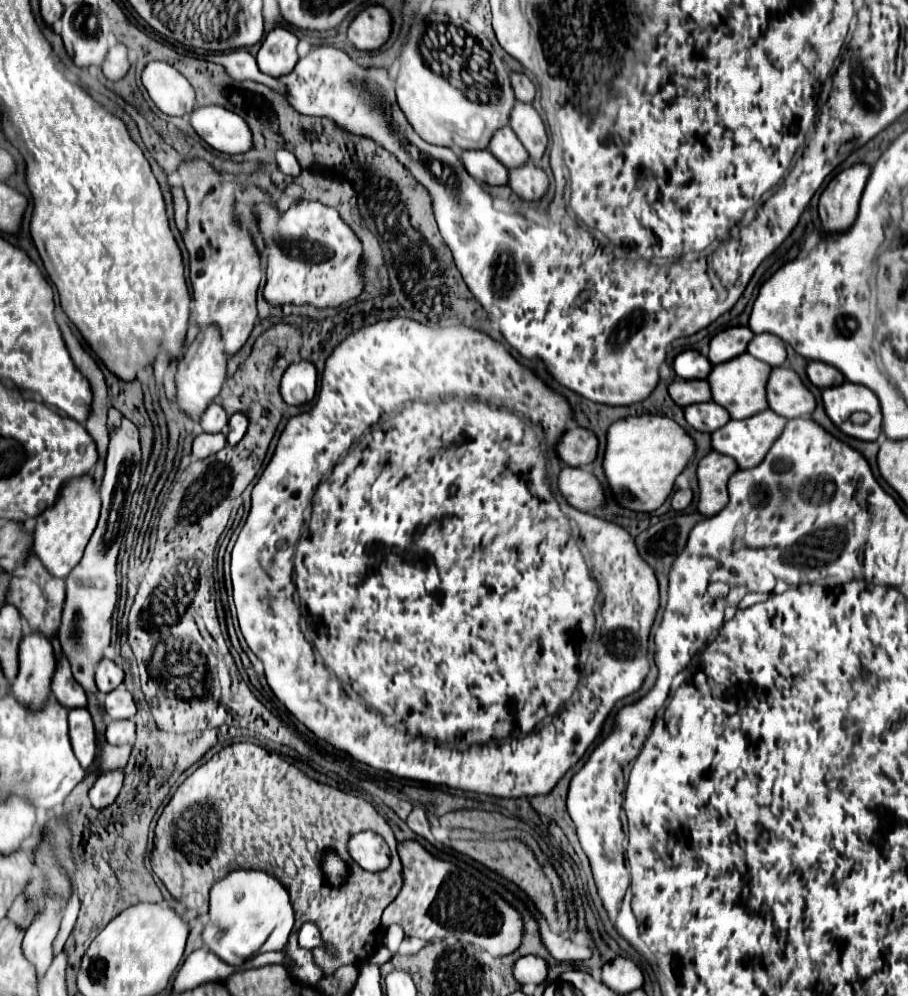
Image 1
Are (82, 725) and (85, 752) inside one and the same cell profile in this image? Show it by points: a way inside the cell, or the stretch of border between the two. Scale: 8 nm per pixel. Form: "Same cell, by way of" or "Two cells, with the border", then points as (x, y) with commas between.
Same cell, by way of (84, 739)

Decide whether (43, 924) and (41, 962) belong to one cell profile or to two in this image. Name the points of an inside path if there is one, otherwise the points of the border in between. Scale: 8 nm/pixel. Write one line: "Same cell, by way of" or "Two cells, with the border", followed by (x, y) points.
Same cell, by way of (39, 943)

